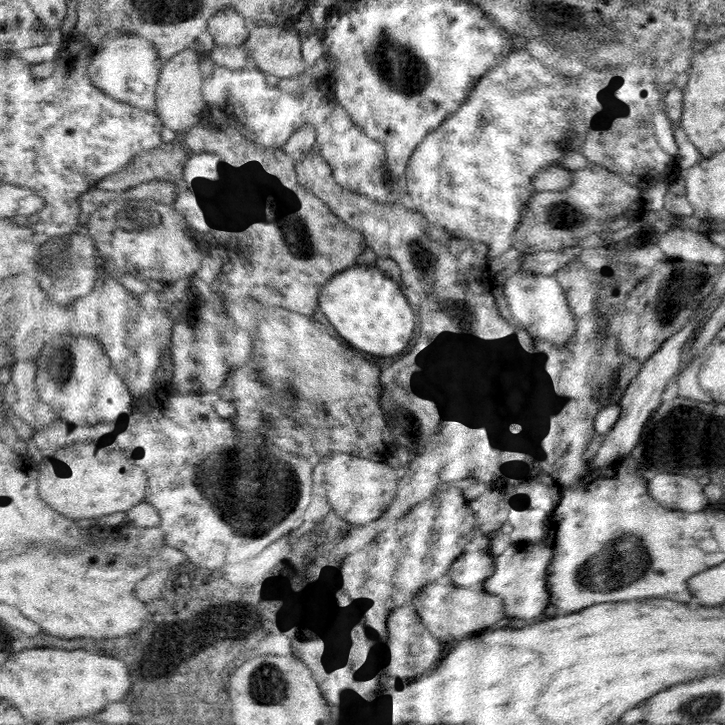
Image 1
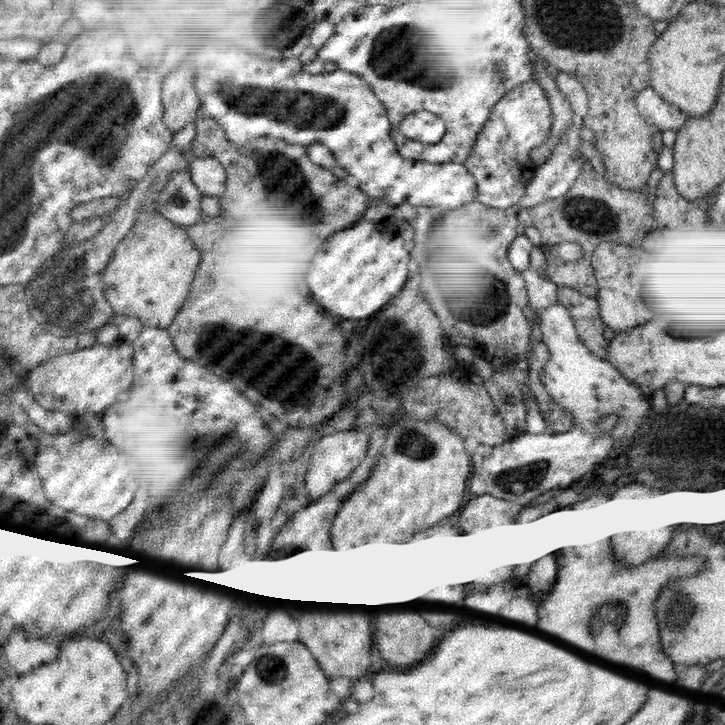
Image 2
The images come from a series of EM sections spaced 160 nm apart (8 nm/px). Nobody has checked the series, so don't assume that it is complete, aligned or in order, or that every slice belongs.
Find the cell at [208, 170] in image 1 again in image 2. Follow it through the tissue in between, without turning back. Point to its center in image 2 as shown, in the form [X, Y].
[211, 177]

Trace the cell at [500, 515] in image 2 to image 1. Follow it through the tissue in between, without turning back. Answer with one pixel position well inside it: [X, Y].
[496, 508]

